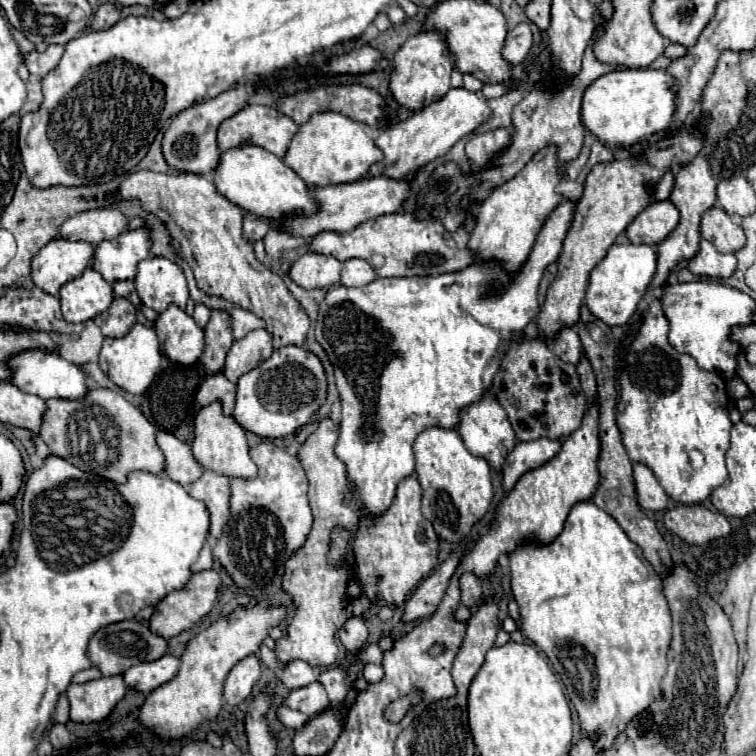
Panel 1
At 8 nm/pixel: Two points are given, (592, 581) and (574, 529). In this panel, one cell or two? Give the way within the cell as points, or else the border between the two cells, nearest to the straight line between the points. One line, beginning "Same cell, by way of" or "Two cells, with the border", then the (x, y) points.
Same cell, by way of (586, 569)

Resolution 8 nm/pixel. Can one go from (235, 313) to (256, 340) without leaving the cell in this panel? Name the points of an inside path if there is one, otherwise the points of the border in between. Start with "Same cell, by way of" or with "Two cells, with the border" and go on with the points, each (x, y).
Two cells, with the border (234, 340), (242, 339), (243, 337), (245, 337), (245, 335), (247, 335), (247, 333), (250, 333), (255, 329), (264, 328)

